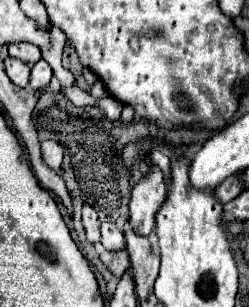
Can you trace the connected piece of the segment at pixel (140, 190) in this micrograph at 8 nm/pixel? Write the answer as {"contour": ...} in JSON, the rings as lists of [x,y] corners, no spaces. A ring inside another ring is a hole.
{"contour":[[[159,166],[133,186],[129,200],[129,224],[139,236],[149,236],[155,226],[155,214],[167,200],[167,184]]]}

